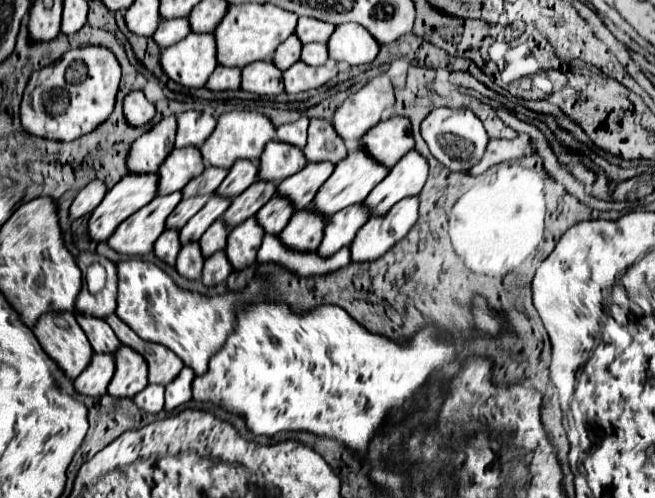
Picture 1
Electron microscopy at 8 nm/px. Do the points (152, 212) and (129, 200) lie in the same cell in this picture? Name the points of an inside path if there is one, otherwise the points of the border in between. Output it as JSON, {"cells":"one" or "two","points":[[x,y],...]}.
{"cells":"two","points":[[108,241],[109,237],[113,236],[115,229],[127,217],[131,217],[133,213],[145,207],[147,203],[150,203],[158,195]]}

